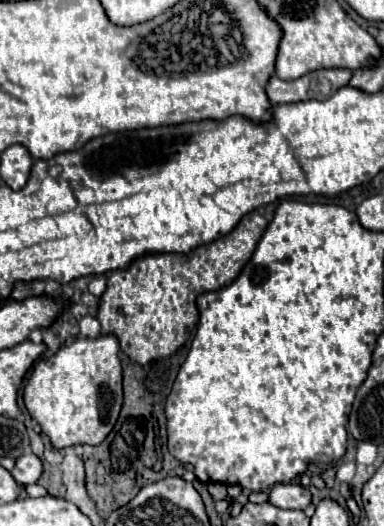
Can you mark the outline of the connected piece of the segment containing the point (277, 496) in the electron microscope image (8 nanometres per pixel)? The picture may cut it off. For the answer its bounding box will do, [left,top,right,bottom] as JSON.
[268,484,310,510]

